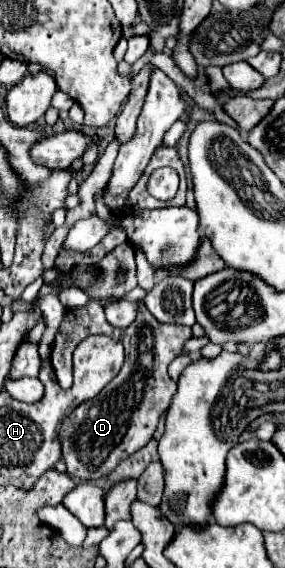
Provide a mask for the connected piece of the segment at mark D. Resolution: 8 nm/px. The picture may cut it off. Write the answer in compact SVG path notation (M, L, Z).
M140 303L136 321L126 329L74 327L74 331L56 331L50 361L60 385L72 383L72 353L86 335L108 335L120 339L126 349L122 373L118 373L118 377L114 377L98 397L72 411L60 429L66 473L84 481L98 481L110 475L122 459L130 457L152 439L160 415L168 409L170 399L176 393L176 383L168 375L168 365L176 357L184 355L184 343L192 339L192 329L158 323Z

